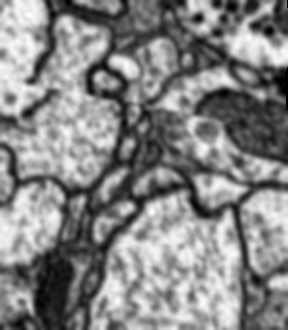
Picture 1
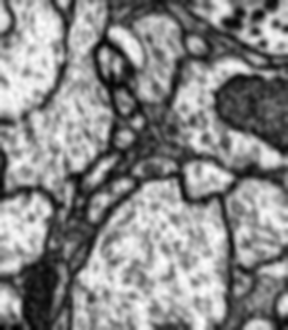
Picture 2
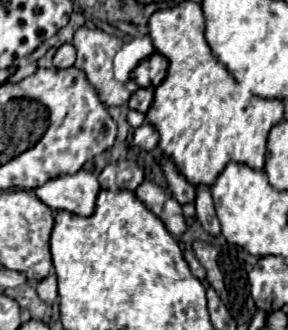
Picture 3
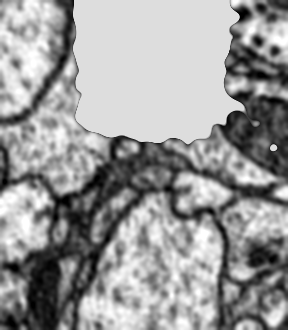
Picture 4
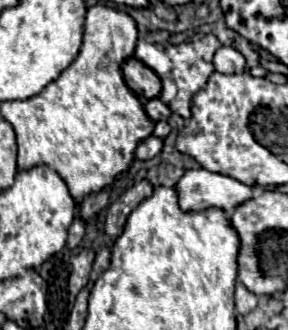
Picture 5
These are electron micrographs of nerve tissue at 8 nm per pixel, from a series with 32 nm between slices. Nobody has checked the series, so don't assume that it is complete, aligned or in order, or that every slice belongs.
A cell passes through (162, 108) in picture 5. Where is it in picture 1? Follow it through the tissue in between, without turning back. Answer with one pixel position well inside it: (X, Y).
(133, 110)

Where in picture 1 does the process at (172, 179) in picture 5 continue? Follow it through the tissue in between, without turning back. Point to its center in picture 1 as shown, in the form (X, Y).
(156, 177)

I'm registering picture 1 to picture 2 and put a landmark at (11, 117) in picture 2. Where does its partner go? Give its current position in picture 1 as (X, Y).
(13, 117)

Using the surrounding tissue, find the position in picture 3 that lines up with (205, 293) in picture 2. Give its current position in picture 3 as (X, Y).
(77, 297)

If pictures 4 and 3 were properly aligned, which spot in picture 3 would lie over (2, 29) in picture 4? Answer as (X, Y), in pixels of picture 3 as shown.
(261, 20)

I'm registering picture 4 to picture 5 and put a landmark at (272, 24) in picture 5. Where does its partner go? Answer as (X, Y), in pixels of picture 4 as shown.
(259, 22)

